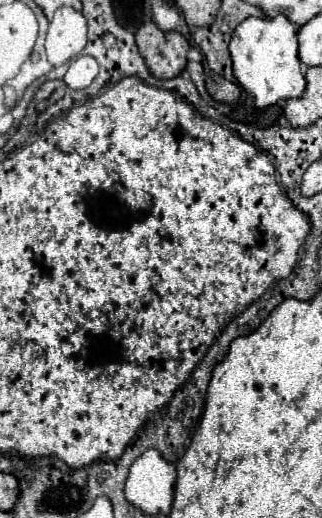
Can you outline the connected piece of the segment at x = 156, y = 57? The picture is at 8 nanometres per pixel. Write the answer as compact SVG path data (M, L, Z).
M145 19L135 31L139 55L157 79L173 79L187 65L187 39L177 31L161 31L151 19Z

